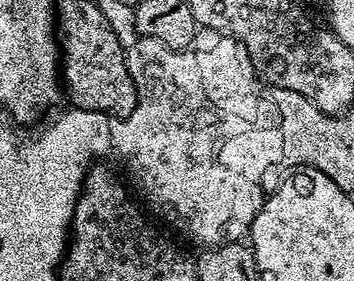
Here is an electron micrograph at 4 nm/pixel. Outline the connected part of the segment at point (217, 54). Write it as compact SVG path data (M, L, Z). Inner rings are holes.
M201 29L185 49L172 49L161 43L159 39L139 37L135 45L127 50L125 62L127 71L137 88L137 105L126 117L110 120L112 152L121 156L126 171L133 176L138 191L145 196L144 204L146 206L149 204L171 228L178 229L183 236L190 237L193 241L198 241L201 247L216 247L240 242L244 238L241 236L244 233L246 236L252 230L255 215L261 209L263 200L261 184L265 181L265 172L272 165L282 164L283 161L283 131L281 130L279 105L274 98L272 101L261 90L263 82L257 76L256 69L253 68L247 47L241 41L235 40L229 33L220 33L214 29Z

